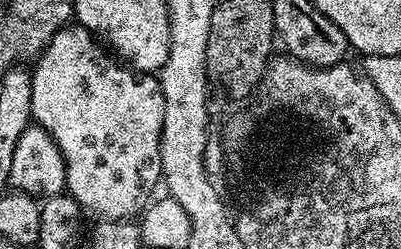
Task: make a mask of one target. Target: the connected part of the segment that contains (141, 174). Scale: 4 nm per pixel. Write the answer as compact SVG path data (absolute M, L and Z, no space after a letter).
M68 24L51 37L34 63L31 87L31 117L34 125L49 132L63 153L67 169L66 193L75 198L84 211L92 210L99 214L95 216L103 220L127 220L138 215L148 205L149 199L155 194L155 185L160 185L163 176L161 136L165 120L165 96L161 92L158 77L154 73L136 72L120 64L85 27Z

